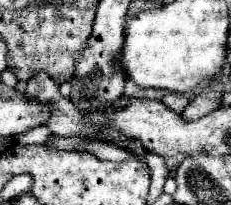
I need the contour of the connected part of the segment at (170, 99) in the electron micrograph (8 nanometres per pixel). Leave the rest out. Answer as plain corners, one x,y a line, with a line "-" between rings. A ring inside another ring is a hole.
165,94
165,96
161,98
161,102
163,102
167,108
171,108
173,112
181,114
183,108
189,104
189,96
183,96
183,94

